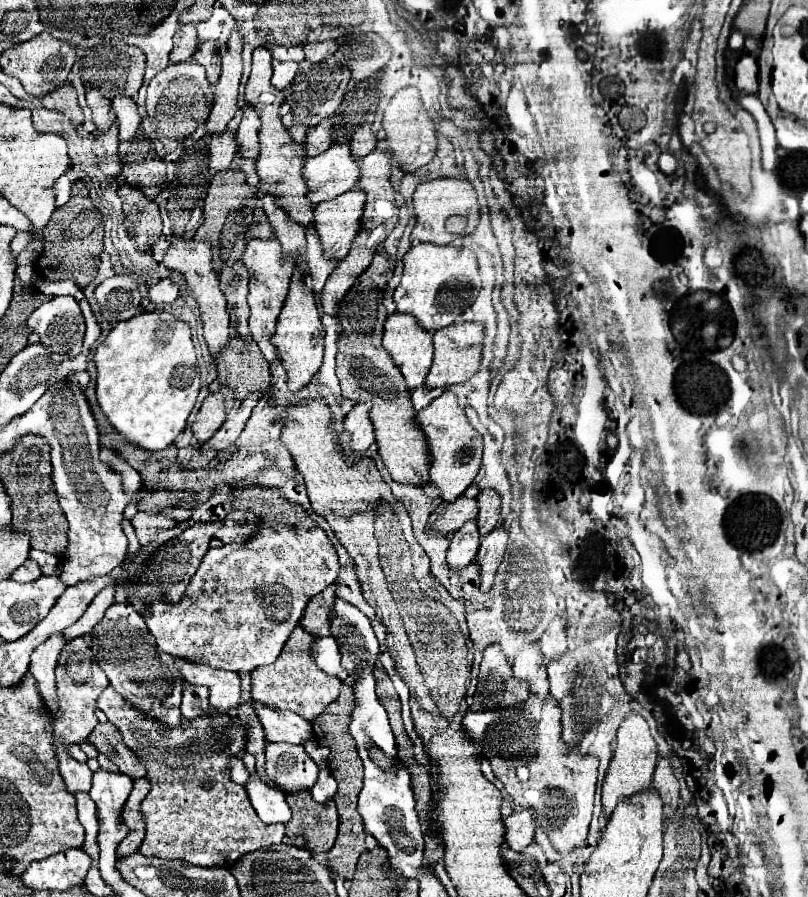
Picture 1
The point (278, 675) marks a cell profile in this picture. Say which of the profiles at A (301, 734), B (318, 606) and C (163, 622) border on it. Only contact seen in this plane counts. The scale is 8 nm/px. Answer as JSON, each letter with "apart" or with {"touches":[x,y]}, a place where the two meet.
{"A":{"touches":[283,709]},"B":{"touches":[307,630]},"C":{"touches":[279,653]}}

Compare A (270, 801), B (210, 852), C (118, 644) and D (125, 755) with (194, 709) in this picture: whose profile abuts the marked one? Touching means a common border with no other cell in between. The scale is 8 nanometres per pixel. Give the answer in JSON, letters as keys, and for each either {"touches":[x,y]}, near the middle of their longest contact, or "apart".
{"A":"apart","B":{"touches":[197,717]},"C":{"touches":[180,703]},"D":"apart"}

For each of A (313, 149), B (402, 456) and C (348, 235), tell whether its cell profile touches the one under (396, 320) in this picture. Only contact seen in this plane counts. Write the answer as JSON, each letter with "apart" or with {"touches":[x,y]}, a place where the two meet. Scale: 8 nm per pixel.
{"A":"apart","B":{"touches":[390,355]},"C":"apart"}

